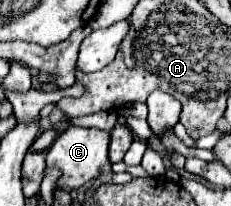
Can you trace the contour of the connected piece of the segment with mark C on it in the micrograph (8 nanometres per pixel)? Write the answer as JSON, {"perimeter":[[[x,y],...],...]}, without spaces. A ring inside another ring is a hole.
{"perimeter":[[[70,126],[64,134],[58,136],[58,140],[52,144],[46,166],[58,166],[62,170],[62,178],[58,180],[58,188],[74,190],[84,186],[86,182],[98,178],[100,174],[110,172],[110,160],[108,160],[108,144],[110,144],[110,132],[98,130],[98,128],[82,128],[82,126]]]}

